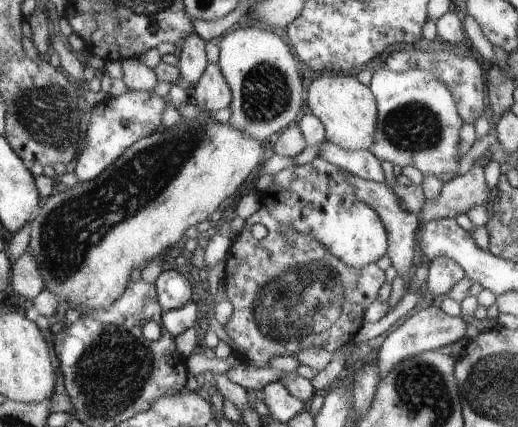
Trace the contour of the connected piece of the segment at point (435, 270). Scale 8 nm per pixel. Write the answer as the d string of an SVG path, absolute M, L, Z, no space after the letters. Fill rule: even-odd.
M433 258L430 261L426 285L429 292L437 298L444 298L449 290L460 280L464 280L467 274L464 269L450 258Z

